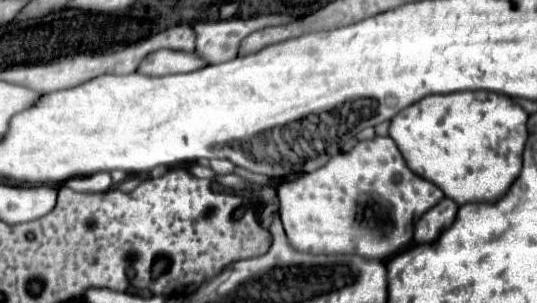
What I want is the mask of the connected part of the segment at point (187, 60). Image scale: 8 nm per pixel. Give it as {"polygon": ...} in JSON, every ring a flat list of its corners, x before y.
{"polygon":[[158,50,150,54,138,72,150,76,166,76,166,74,186,74,198,68,208,66,208,62,196,52,174,52,174,50]]}

